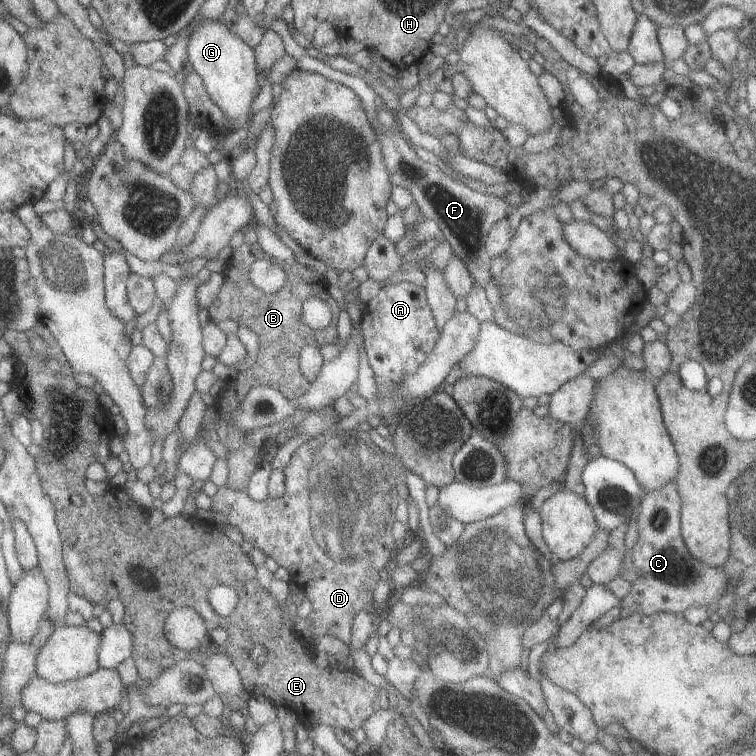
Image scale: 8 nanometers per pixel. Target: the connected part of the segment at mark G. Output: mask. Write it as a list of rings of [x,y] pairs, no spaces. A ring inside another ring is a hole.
[[[199,20],[187,36],[185,52],[192,70],[201,77],[207,96],[213,104],[217,104],[217,108],[229,122],[230,130],[235,131],[247,125],[252,117],[251,102],[257,96],[261,85],[252,48],[227,30],[222,21]]]

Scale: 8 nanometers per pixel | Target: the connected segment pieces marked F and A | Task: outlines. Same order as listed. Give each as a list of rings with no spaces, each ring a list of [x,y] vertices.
[[[353,88],[353,92],[361,98],[363,110],[371,128],[375,131],[377,142],[380,144],[381,160],[383,166],[389,174],[389,182],[392,187],[406,188],[412,196],[414,204],[419,208],[422,217],[434,224],[436,232],[442,232],[447,244],[451,246],[453,255],[457,256],[467,272],[469,272],[472,282],[485,288],[489,282],[490,256],[487,251],[481,249],[473,252],[473,232],[483,239],[490,226],[493,226],[501,218],[506,218],[510,204],[507,204],[503,197],[496,197],[490,194],[477,192],[463,186],[452,176],[442,173],[437,165],[422,161],[417,155],[410,142],[405,139],[400,132],[394,130],[381,130],[375,124],[375,107],[373,102],[373,92],[370,88]]]
[[[408,281],[382,286],[362,310],[359,326],[362,348],[379,396],[387,396],[403,374],[411,374],[429,356],[438,337],[424,288]]]

